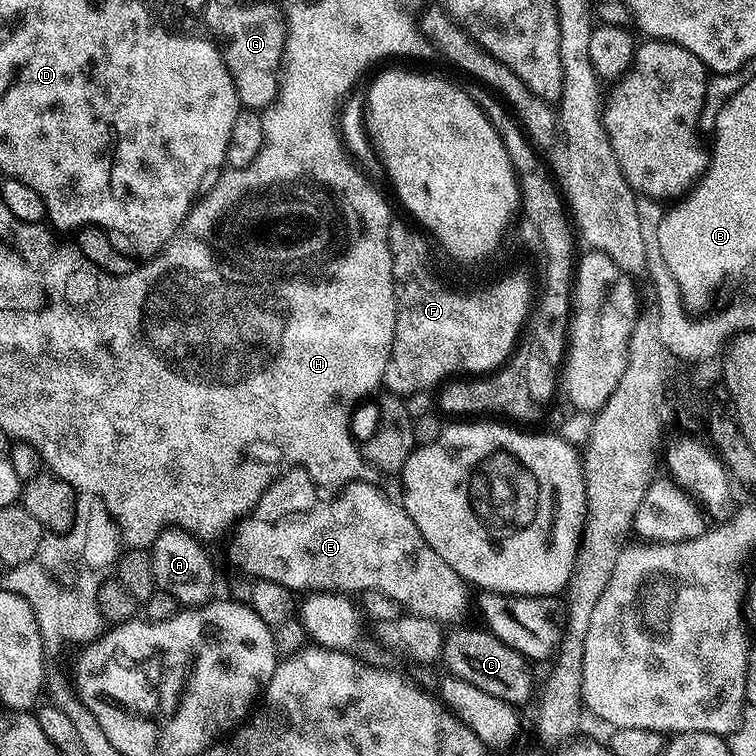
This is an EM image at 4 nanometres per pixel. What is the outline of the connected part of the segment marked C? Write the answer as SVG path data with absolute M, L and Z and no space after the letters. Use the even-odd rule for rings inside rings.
M483 626L477 628L456 628L449 631L444 639L442 664L453 676L461 676L470 686L478 686L486 694L494 694L494 698L502 698L502 702L513 706L521 706L528 699L533 699L532 668L533 665L518 650L506 646L498 637Z

